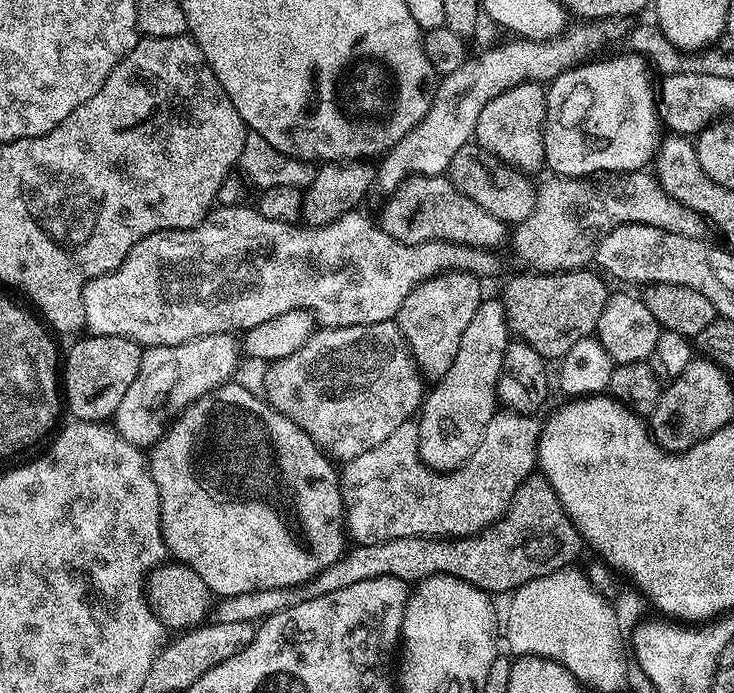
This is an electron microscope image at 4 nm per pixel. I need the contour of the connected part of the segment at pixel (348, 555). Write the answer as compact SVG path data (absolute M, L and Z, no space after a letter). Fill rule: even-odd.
M543 474L527 476L514 490L514 498L500 519L495 520L489 528L471 536L445 538L443 536L411 536L410 538L394 538L377 544L358 544L349 547L336 562L330 562L312 580L297 584L292 588L270 588L254 590L246 594L221 596L211 605L210 616L215 623L222 622L260 622L269 616L278 614L287 608L298 606L298 602L306 602L310 598L318 598L322 594L334 594L334 590L343 590L346 586L354 586L354 582L366 582L370 578L393 576L405 582L419 582L428 576L453 576L459 580L470 582L489 594L497 592L515 592L526 582L534 578L542 578L546 574L554 574L558 570L577 563L582 541L578 530L570 522L562 502L558 502L558 494L550 486Z

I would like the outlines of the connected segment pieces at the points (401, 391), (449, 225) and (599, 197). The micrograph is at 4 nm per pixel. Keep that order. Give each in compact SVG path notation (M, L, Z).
M387 320L377 324L355 324L341 328L321 327L319 330L313 331L310 339L302 346L298 346L298 350L294 350L292 354L281 360L274 360L269 363L263 395L277 412L282 413L286 418L290 418L290 422L297 424L324 451L325 456L336 462L347 462L358 458L358 454L366 454L366 450L378 446L378 442L386 442L386 438L390 438L390 434L394 434L397 426L402 426L402 422L413 419L422 407L422 401L426 395L426 386L416 367L415 360L412 359L412 352L408 349L408 343L404 340L402 330L396 325L395 320Z
M411 175L400 182L387 198L380 212L378 227L390 238L403 244L421 244L427 240L450 240L454 244L465 244L471 248L492 250L495 244L505 243L506 225L494 218L478 202L466 198L453 186L447 175Z
M637 170L635 172L605 172L603 174L596 174L591 176L557 176L555 174L549 175L549 180L539 181L536 190L536 205L530 214L530 218L526 218L522 223L515 225L513 234L510 236L510 244L512 240L512 248L516 251L516 256L524 264L529 264L533 273L539 274L542 272L575 272L583 269L585 266L593 263L596 248L600 244L601 238L606 235L610 230L614 230L623 224L645 224L646 226L654 226L658 230L666 230L670 234L682 234L686 238L698 238L699 240L705 239L709 234L710 229L709 221L700 216L690 206L683 205L682 202L674 199L670 193L667 193L660 181L656 179L655 175L648 170Z

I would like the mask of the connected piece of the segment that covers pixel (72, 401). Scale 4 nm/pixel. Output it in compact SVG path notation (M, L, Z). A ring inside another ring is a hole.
M85 335L85 340L80 340L68 352L68 357L62 360L62 396L66 401L66 408L78 420L91 420L104 422L112 418L118 410L118 404L125 397L126 390L133 385L134 378L138 375L139 360L142 353L141 345L135 344L130 338L121 336L94 336Z

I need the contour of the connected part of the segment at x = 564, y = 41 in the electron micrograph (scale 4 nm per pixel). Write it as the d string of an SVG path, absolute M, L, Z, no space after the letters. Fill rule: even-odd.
M607 18L599 22L577 24L580 24L577 28L569 27L548 40L512 38L509 44L497 43L495 47L481 51L477 60L464 60L462 66L454 70L454 74L440 76L432 97L432 108L426 110L422 122L418 122L418 126L414 126L414 130L410 130L406 138L402 138L391 148L396 151L392 160L400 160L400 164L412 164L412 171L415 172L416 164L424 164L424 168L428 168L428 156L436 152L436 156L444 156L444 160L451 164L454 154L458 154L462 146L473 143L478 114L482 114L486 102L525 82L551 82L568 68L585 63L596 54L591 52L598 51L607 42L617 21ZM416 156L420 156L420 160L416 160Z

